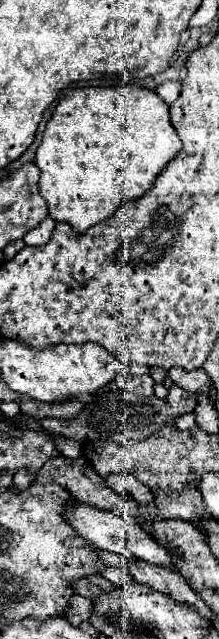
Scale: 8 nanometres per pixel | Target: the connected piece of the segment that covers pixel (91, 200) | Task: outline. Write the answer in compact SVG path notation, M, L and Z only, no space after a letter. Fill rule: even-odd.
M118 85L118 87L82 87L82 89L72 89L68 91L60 103L54 109L52 119L48 121L44 135L42 135L42 143L36 149L36 165L40 167L42 175L40 175L40 193L42 197L48 201L48 217L60 221L60 223L68 223L76 233L84 233L88 227L104 221L106 217L110 217L122 203L126 201L134 201L138 197L142 197L156 181L156 177L166 169L166 165L180 153L182 149L182 141L178 139L172 123L170 123L170 115L168 115L168 105L150 89L142 89L138 85Z

